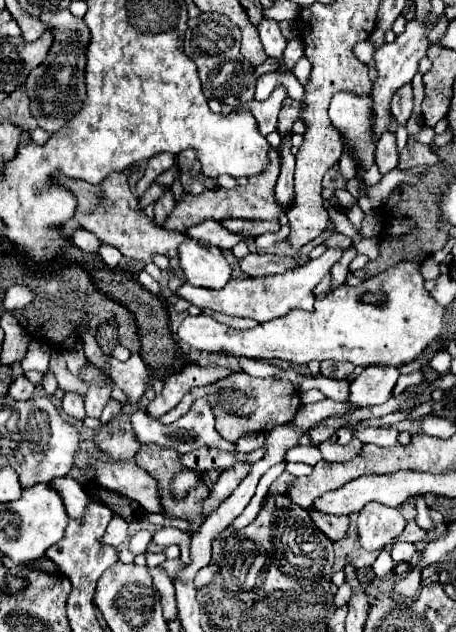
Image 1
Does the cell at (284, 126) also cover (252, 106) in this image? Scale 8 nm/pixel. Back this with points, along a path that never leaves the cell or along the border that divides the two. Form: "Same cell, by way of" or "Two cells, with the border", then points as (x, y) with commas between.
Two cells, with the border (276, 131), (278, 126), (278, 115), (282, 106), (282, 101), (288, 96)

